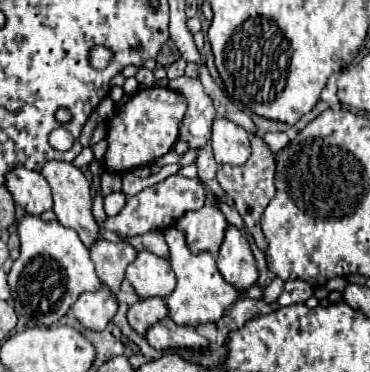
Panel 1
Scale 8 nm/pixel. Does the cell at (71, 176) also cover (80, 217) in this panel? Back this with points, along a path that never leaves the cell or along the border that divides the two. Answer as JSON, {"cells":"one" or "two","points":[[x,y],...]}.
{"cells":"one","points":[[78,185],[75,215]]}

